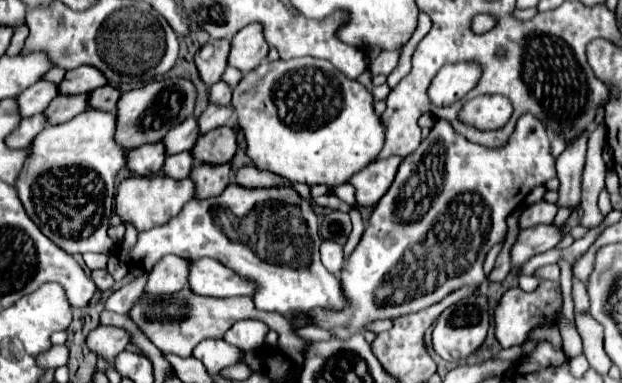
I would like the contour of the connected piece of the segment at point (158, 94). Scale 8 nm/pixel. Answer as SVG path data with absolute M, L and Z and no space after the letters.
M169 78L161 82L151 82L143 88L129 90L121 94L117 102L115 142L123 150L131 150L143 144L157 144L171 130L171 126L181 124L185 118L191 118L193 108L195 108L195 88L185 78Z

